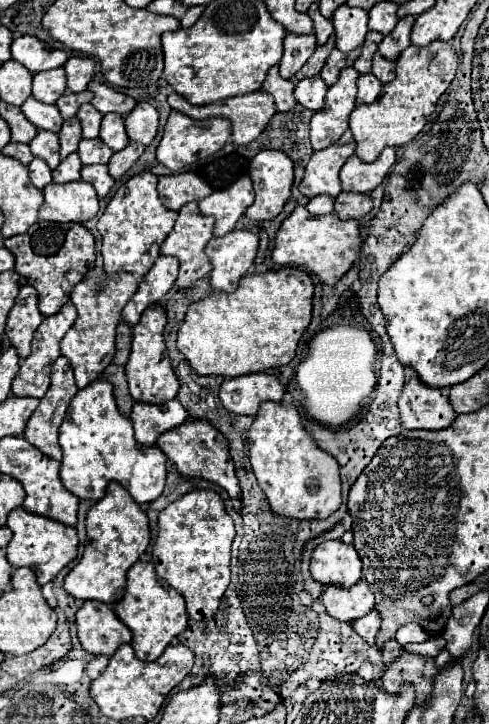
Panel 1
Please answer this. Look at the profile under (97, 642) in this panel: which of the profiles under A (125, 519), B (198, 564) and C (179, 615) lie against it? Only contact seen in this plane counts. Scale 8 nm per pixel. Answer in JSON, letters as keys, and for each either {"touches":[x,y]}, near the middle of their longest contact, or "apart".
{"A":{"touches":[97,600]},"B":"apart","C":{"touches":[122,622]}}

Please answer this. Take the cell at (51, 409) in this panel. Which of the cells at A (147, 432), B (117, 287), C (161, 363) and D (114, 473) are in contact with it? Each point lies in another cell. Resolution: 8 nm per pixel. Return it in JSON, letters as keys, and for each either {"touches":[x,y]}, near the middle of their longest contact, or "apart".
{"A":"apart","B":{"touches":[72,370]},"C":"apart","D":{"touches":[61,423]}}

